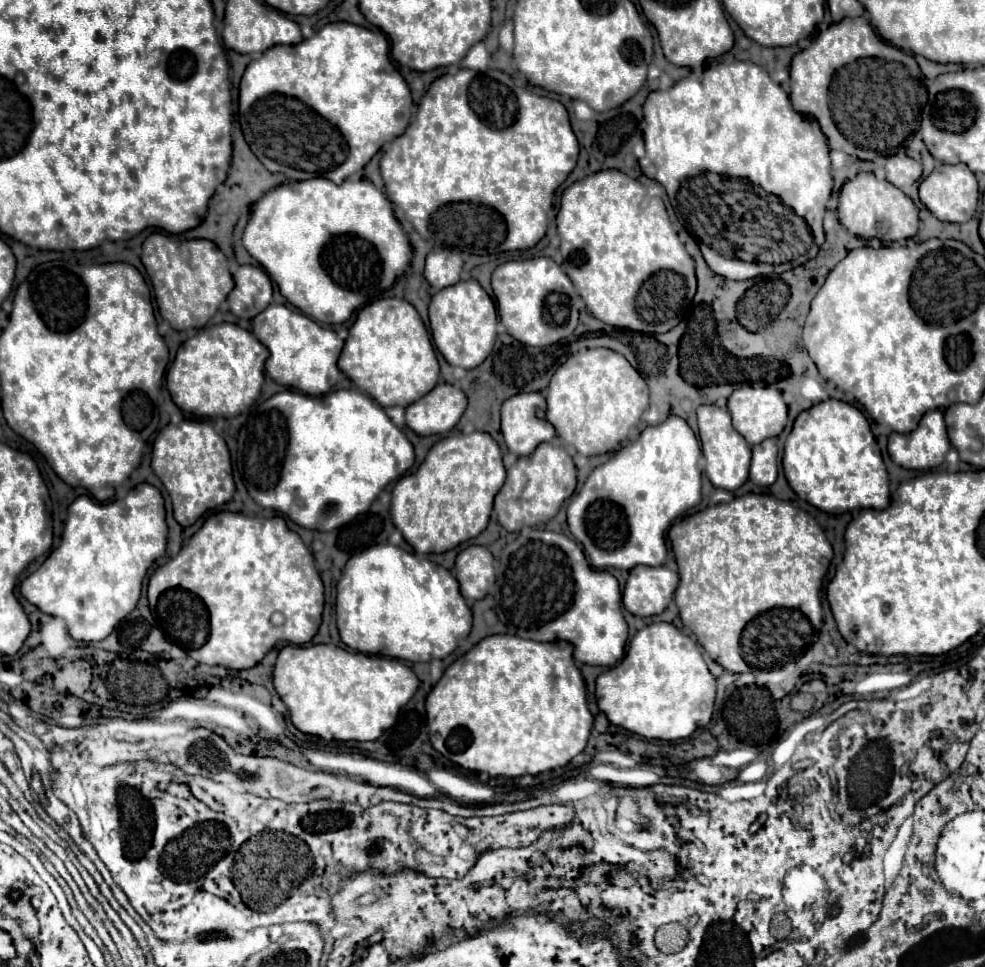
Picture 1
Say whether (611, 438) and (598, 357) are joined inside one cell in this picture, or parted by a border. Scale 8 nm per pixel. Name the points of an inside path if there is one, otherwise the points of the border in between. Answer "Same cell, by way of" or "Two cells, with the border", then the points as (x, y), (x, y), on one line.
Same cell, by way of (590, 402)

